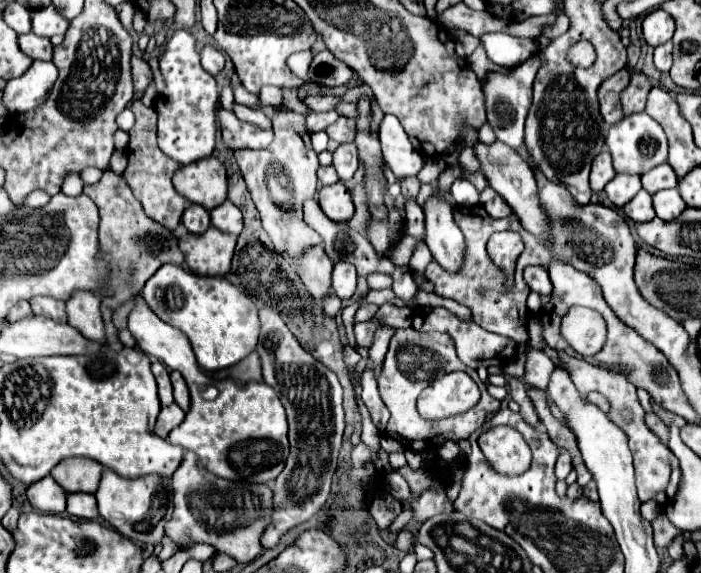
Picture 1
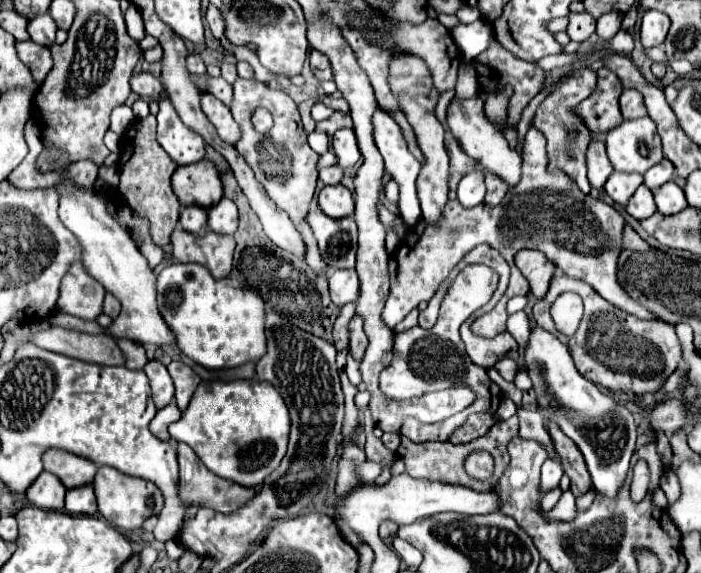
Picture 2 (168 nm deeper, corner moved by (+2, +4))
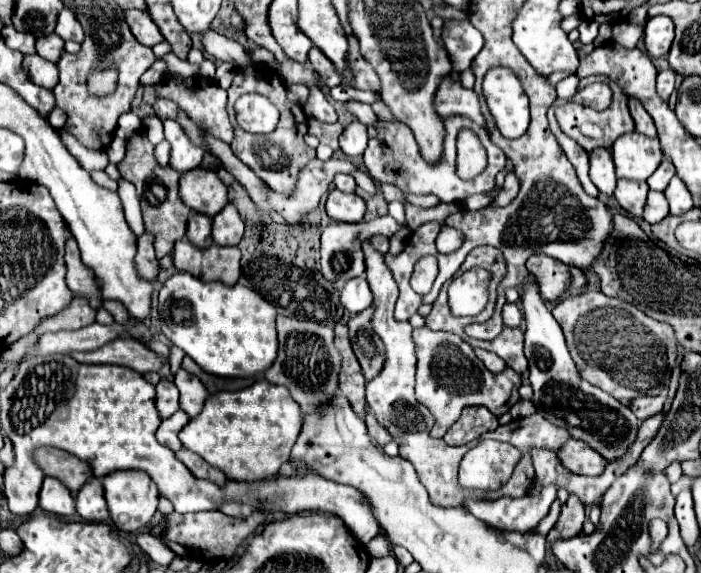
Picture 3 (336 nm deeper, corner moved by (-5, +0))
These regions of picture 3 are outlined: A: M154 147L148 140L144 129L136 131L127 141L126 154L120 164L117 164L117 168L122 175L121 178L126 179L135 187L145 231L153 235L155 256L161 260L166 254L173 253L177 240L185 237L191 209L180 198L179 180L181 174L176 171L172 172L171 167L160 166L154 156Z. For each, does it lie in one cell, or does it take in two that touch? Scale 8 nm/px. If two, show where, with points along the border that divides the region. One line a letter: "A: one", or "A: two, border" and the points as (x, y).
A: one

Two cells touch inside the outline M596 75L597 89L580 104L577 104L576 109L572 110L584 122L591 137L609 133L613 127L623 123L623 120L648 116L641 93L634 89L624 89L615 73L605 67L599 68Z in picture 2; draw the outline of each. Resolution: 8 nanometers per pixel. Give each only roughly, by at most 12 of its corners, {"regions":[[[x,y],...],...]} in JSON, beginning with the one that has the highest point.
{"regions":[[[605,67],[597,89],[572,110],[591,137],[624,120],[624,88]],[[623,89],[620,109],[624,120],[648,116],[643,95]]]}

